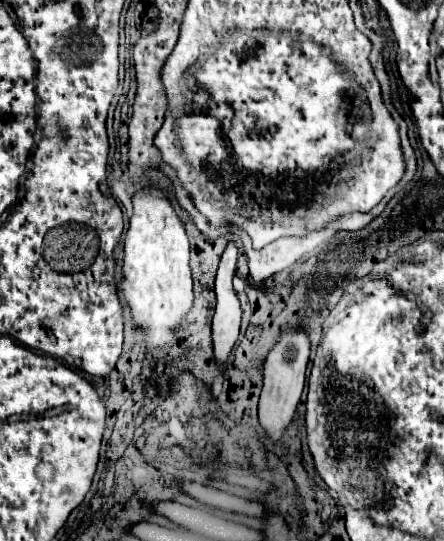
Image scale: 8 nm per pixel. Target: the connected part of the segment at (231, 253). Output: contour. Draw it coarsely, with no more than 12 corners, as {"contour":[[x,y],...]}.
{"contour":[[228,242],[216,274],[214,356],[228,362],[242,308],[232,288],[238,246]]}

